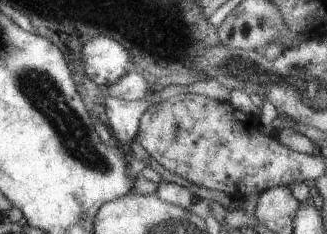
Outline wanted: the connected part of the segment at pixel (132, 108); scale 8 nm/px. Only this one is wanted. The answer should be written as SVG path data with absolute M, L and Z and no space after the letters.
M105 96L104 105L111 133L124 145L137 139L139 121L146 111L146 100L126 101L114 96Z

